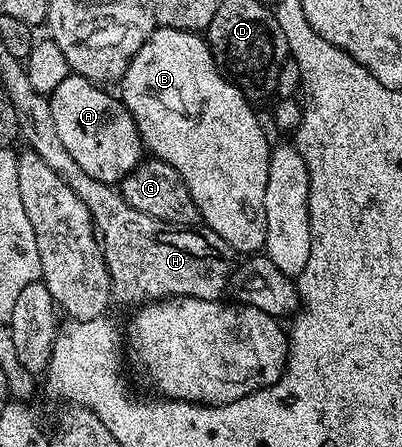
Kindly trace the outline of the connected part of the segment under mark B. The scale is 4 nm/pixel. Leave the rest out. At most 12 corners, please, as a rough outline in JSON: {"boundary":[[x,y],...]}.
{"boundary":[[157,27],[118,96],[201,222],[259,254],[270,142],[200,33]]}

